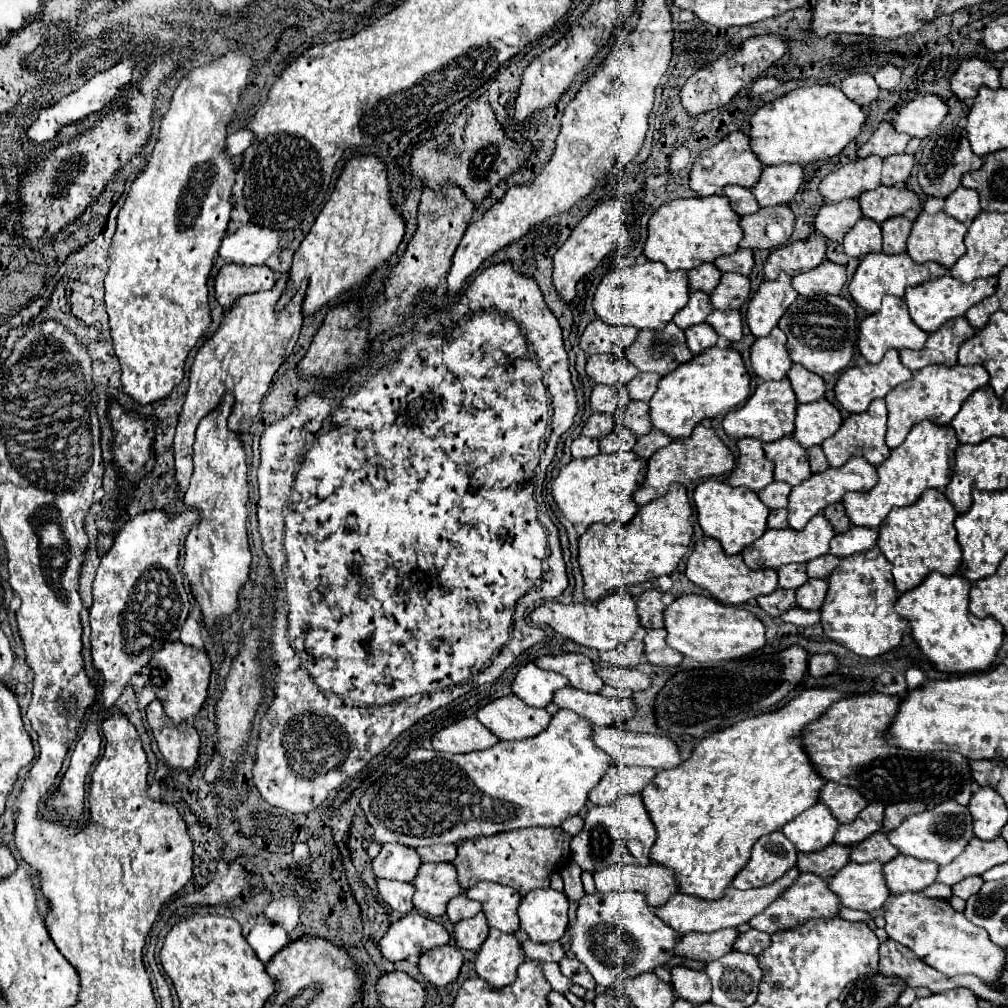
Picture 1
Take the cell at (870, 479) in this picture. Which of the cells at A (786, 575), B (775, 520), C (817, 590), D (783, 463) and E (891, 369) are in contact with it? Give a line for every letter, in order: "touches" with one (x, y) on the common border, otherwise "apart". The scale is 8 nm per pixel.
A: apart
B: touches (786, 518)
C: apart
D: touches (802, 481)
E: apart

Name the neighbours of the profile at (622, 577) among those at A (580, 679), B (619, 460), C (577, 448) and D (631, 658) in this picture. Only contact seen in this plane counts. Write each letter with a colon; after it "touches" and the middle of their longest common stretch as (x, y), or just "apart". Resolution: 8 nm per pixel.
A: apart
B: touches (615, 523)
C: apart
D: apart

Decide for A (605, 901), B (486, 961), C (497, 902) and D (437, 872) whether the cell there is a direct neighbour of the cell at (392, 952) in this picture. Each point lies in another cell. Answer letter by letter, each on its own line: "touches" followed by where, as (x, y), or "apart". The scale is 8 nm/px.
A: apart
B: apart
C: apart
D: touches (423, 914)

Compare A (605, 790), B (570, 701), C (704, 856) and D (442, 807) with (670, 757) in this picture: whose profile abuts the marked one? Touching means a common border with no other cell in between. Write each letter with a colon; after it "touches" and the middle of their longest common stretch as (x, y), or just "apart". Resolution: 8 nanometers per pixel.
A: touches (636, 765)
B: touches (608, 725)
C: touches (670, 767)
D: touches (599, 747)

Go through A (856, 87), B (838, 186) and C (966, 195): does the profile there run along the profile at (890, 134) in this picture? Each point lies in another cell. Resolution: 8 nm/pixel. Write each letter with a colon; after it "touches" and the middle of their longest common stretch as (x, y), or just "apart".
A: apart
B: touches (871, 155)
C: apart

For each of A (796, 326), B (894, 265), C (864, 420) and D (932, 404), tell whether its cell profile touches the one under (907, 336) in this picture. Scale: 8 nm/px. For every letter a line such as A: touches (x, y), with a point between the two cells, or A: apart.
A: touches (856, 338)
B: touches (882, 299)
C: apart
D: apart

